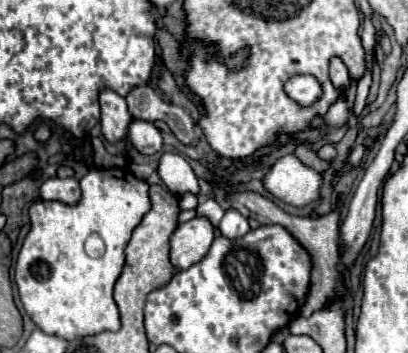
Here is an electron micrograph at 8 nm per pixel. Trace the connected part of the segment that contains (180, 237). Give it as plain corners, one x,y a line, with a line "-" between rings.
195,217
187,223
179,223
169,243
169,259
177,271
201,261
209,251
215,237
215,229
205,217

